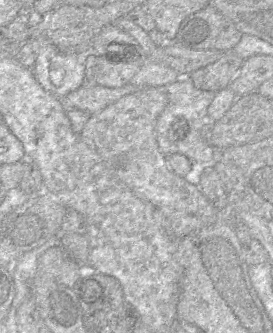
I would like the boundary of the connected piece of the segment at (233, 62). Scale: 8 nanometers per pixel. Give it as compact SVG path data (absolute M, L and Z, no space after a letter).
M226 51L216 62L193 71L189 78L200 90L218 92L229 87L243 61L233 51Z

